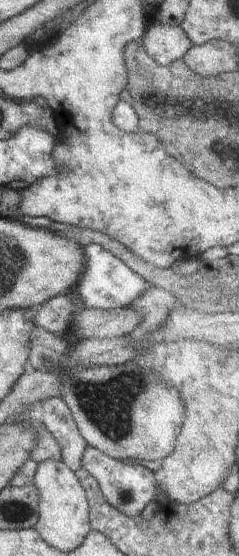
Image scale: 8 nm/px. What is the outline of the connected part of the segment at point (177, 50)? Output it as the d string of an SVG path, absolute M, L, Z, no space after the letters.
M157 22L147 25L141 44L146 53L162 67L182 59L193 45L180 26L161 26Z

